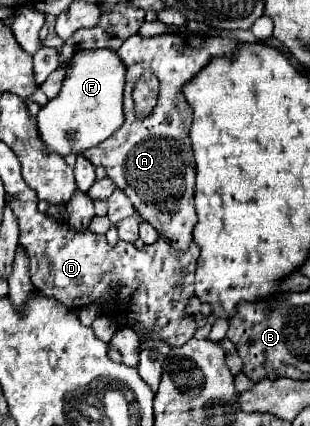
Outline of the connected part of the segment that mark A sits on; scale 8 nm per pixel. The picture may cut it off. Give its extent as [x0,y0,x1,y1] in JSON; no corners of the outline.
[83,33,241,251]

